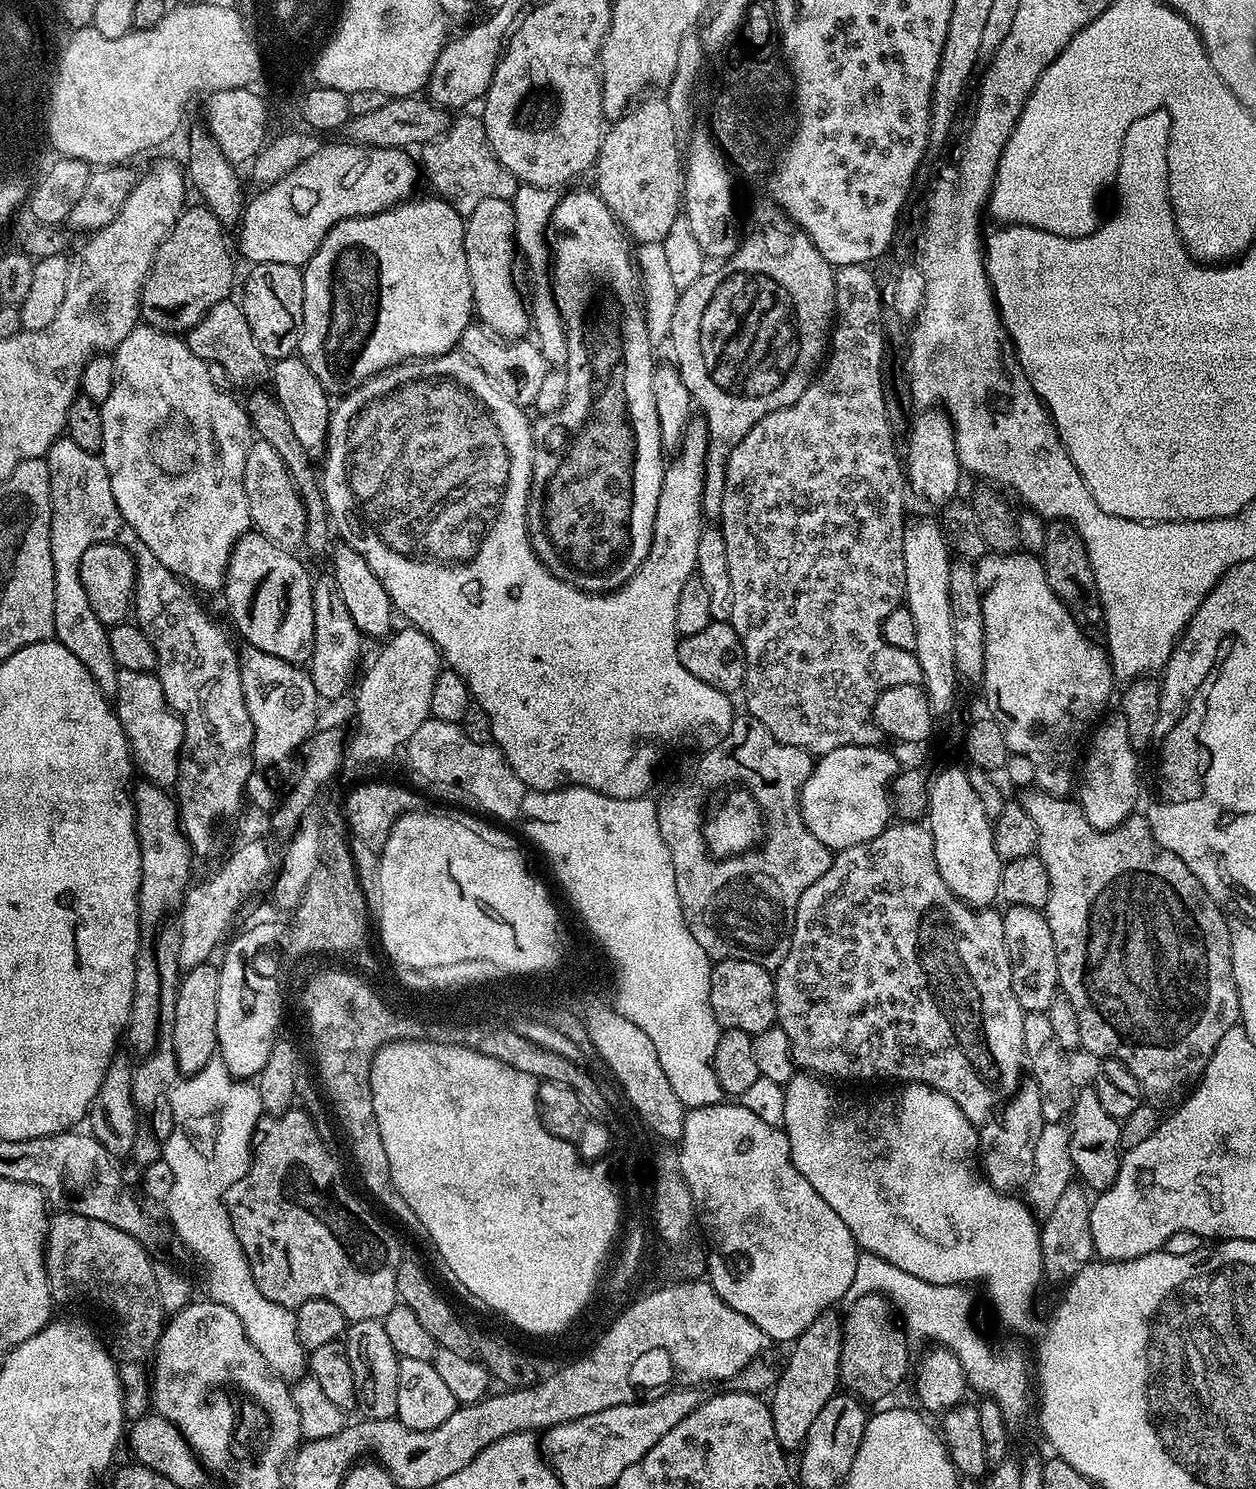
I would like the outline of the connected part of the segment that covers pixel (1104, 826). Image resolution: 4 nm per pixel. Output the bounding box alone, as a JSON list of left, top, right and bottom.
[1078,714,1140,832]

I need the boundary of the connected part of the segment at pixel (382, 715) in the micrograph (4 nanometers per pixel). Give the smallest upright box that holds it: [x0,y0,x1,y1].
[346,626,442,764]

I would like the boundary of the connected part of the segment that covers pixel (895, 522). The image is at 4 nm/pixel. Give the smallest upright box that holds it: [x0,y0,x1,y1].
[718,264,924,758]

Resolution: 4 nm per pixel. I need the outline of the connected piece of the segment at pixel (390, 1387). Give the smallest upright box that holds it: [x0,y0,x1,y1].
[342,1320,400,1420]

